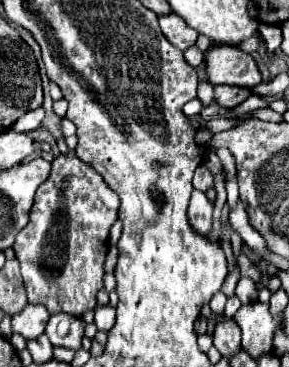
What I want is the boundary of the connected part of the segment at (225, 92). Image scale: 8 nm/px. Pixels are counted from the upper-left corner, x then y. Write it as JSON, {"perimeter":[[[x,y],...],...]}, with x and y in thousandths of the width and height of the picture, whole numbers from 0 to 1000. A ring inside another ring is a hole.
{"perimeter":[[[744,234],[744,272],[779,294],[813,294],[862,267],[855,240],[827,234]]]}

